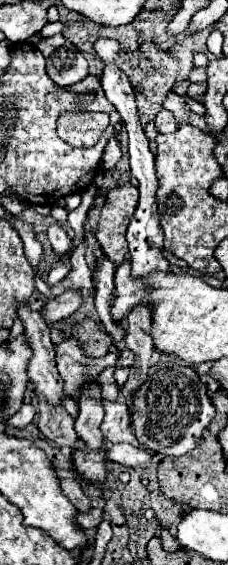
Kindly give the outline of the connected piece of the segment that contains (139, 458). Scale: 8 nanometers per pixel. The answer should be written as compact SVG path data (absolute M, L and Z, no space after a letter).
M115 444L109 448L109 460L119 462L127 468L137 468L137 466L149 466L153 454L145 448L135 448L131 444Z

